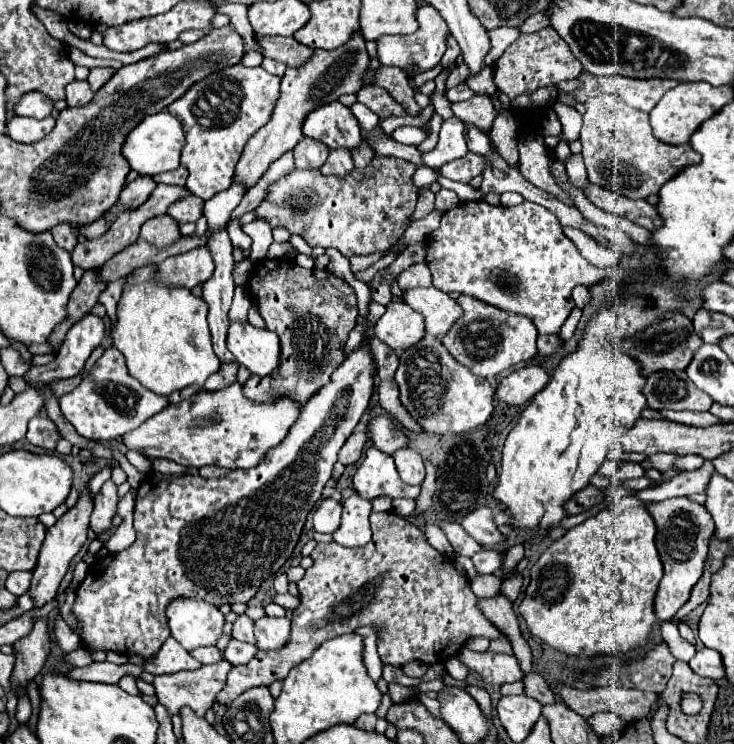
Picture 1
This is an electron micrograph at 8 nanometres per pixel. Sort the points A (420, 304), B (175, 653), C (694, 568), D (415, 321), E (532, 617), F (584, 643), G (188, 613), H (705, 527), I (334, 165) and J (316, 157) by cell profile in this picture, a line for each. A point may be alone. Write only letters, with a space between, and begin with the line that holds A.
A
B
C H
D
E F
G
I
J

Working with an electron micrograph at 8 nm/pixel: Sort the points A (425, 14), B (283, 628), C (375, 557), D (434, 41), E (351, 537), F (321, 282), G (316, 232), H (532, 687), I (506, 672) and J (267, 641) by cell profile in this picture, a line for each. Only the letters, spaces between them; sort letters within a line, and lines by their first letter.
A D
B J
C
E
F
G
H
I

